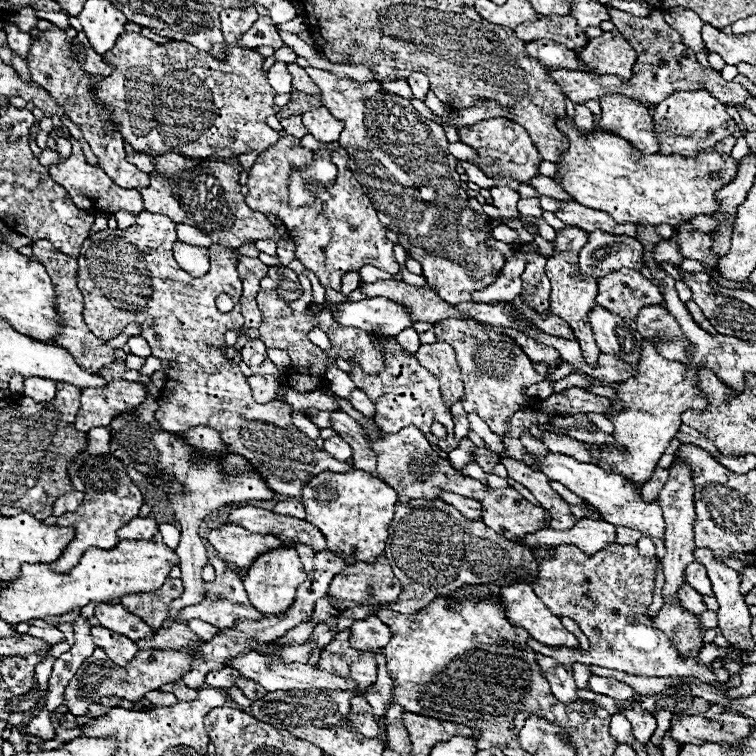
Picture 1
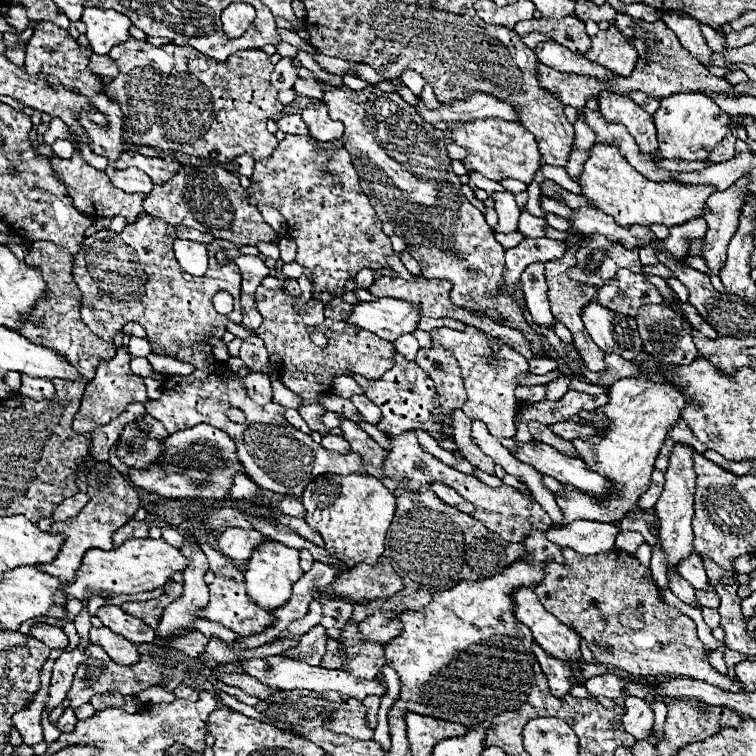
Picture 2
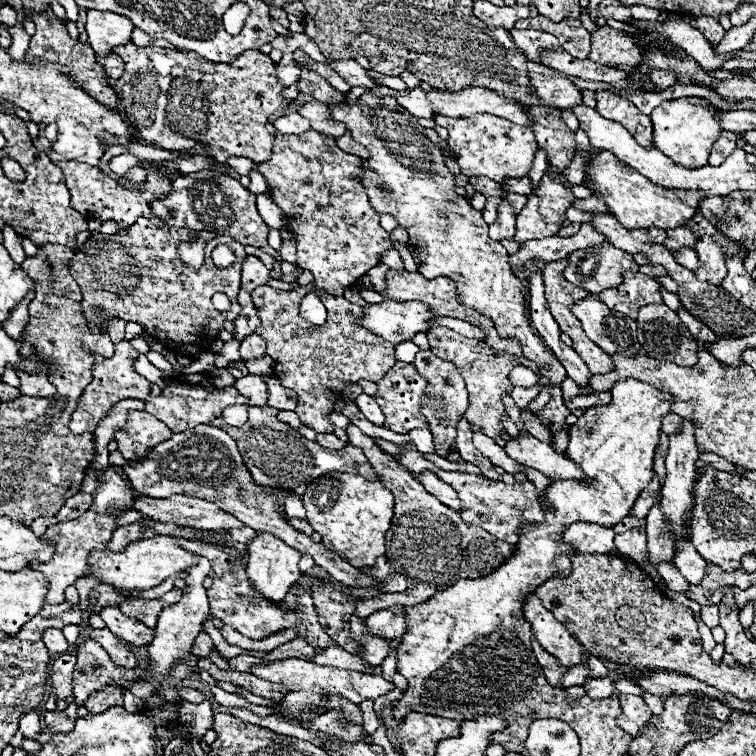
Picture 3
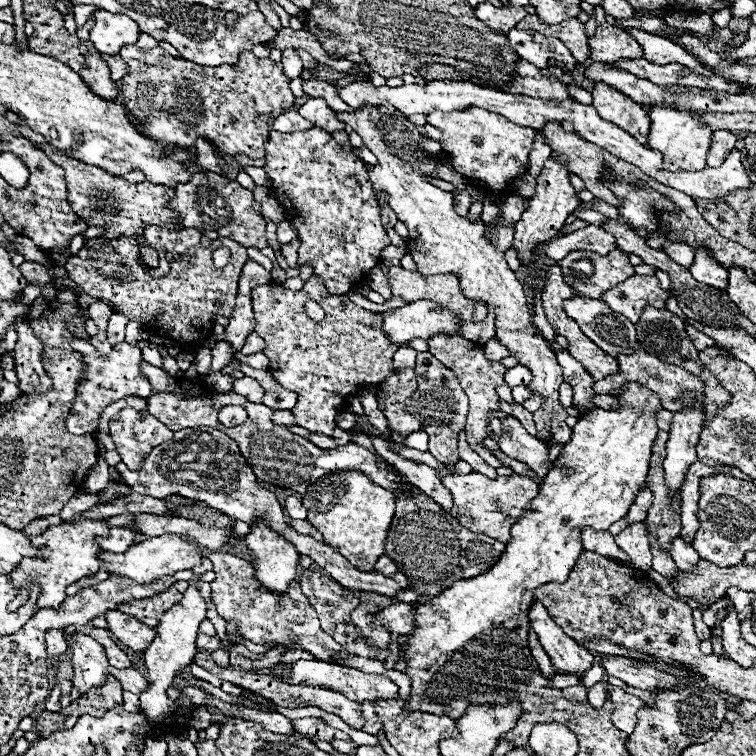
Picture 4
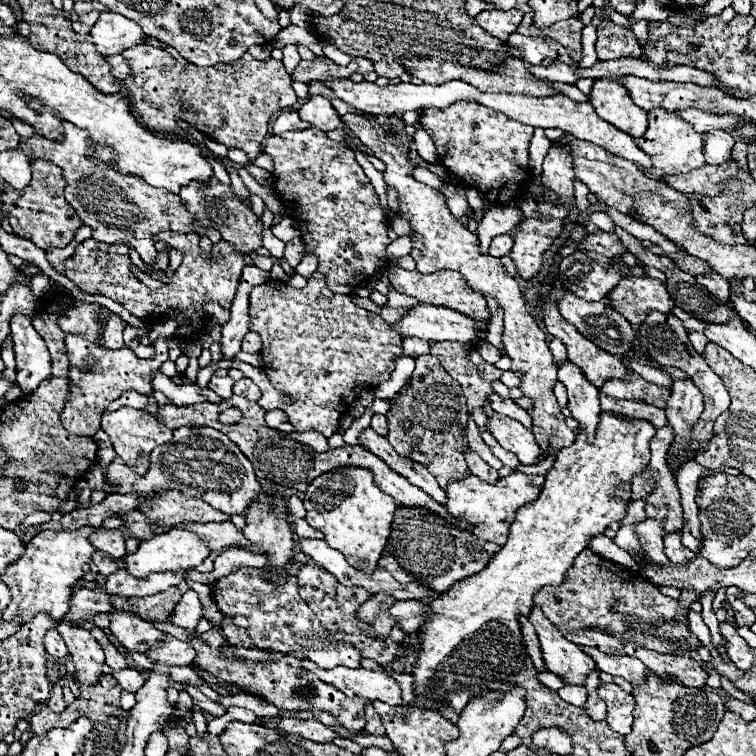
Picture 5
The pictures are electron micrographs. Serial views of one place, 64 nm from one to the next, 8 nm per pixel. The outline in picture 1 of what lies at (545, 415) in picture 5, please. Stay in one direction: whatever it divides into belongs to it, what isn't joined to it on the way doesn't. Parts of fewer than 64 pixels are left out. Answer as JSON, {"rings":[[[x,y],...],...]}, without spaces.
{"rings":[[[306,66],[306,72],[320,88],[322,104],[332,112],[334,118],[346,122],[338,142],[348,150],[348,166],[354,178],[362,184],[366,196],[374,204],[380,222],[398,236],[398,242],[404,246],[406,254],[422,264],[428,286],[434,288],[448,304],[468,302],[472,300],[474,290],[490,286],[498,278],[498,272],[504,266],[504,258],[498,250],[486,246],[486,228],[482,222],[476,222],[476,214],[468,204],[468,194],[460,186],[460,174],[456,172],[458,160],[448,154],[444,128],[420,116],[410,100],[382,90],[380,82],[336,78],[332,72],[312,66]]]}

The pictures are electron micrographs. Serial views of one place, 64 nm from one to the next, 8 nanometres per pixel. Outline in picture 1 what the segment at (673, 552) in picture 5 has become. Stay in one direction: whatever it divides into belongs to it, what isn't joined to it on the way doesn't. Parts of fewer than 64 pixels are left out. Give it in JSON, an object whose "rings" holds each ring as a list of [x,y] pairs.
{"rings":[[[692,562],[690,568],[686,568],[686,582],[696,592],[700,592],[702,596],[710,596],[712,594],[712,586],[710,586],[710,580],[706,576],[706,568],[702,568],[702,564],[698,564],[698,562]]]}

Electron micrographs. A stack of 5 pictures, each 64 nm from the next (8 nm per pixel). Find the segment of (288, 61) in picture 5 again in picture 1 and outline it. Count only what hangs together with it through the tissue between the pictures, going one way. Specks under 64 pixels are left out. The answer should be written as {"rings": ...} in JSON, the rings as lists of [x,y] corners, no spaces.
{"rings":[[[276,62],[268,70],[268,82],[276,90],[276,94],[288,94],[292,90],[292,76],[288,74],[288,68],[284,62]]]}

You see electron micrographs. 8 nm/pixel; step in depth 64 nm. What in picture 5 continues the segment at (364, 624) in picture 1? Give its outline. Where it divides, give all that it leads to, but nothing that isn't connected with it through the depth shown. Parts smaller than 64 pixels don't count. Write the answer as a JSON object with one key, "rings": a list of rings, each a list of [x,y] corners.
{"rings":[[[398,600],[388,614],[396,620],[396,626],[404,632],[416,632],[424,620],[426,614],[430,614],[428,604],[420,600]]]}

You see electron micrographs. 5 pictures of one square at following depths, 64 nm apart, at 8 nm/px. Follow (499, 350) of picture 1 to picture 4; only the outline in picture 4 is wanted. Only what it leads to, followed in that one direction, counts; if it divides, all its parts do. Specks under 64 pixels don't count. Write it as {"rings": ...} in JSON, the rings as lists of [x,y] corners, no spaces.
{"rings":[[[436,334],[431,339],[428,339],[429,352],[433,356],[436,356],[442,364],[446,364],[446,368],[454,370],[454,374],[460,378],[462,382],[462,388],[466,392],[466,396],[470,398],[470,412],[468,412],[468,420],[466,420],[466,434],[468,434],[468,442],[476,448],[476,452],[486,460],[490,462],[490,466],[494,468],[500,468],[502,464],[488,452],[480,446],[480,440],[484,440],[486,436],[492,436],[492,430],[490,430],[490,412],[498,410],[498,394],[496,394],[496,386],[498,384],[506,384],[504,382],[504,374],[508,368],[504,368],[500,362],[494,362],[494,360],[488,360],[486,354],[484,354],[484,348],[482,344],[478,342],[470,342],[462,336],[446,336],[444,334]]]}

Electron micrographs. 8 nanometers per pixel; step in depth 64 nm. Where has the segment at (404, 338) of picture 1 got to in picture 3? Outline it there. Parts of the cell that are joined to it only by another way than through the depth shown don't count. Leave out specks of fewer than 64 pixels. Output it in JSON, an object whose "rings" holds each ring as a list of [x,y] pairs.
{"rings":[[[406,340],[404,344],[398,344],[398,346],[396,346],[396,360],[412,364],[412,362],[414,362],[414,356],[416,356],[418,350],[420,350],[420,348],[418,348],[412,340]]]}

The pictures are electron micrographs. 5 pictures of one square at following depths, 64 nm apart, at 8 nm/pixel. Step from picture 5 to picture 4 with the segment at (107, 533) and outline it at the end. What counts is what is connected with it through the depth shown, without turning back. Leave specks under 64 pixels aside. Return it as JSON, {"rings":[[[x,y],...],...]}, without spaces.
{"rings":[[[110,528],[110,536],[108,538],[100,538],[98,544],[102,550],[114,552],[114,554],[122,554],[128,550],[130,544],[134,544],[136,538],[136,530],[134,528]]]}

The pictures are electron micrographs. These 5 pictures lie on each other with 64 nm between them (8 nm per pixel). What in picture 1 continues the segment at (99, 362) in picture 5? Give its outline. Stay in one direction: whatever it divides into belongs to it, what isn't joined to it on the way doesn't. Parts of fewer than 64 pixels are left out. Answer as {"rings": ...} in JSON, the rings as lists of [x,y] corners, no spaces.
{"rings":[[[116,360],[110,364],[110,368],[102,368],[98,374],[102,374],[108,384],[106,388],[84,388],[80,392],[80,410],[76,416],[76,430],[80,432],[88,432],[90,428],[98,428],[98,426],[108,426],[110,418],[118,416],[118,412],[128,412],[134,410],[138,404],[142,404],[146,400],[146,392],[144,386],[132,380],[124,380],[122,374],[126,372],[126,362],[124,360]]]}

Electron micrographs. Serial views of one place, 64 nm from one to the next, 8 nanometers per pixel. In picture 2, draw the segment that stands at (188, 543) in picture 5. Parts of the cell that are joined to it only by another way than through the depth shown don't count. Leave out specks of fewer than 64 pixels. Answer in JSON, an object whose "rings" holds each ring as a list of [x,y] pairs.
{"rings":[[[130,538],[116,550],[100,550],[90,548],[86,556],[82,558],[80,568],[76,570],[76,576],[72,584],[64,586],[64,604],[70,598],[76,598],[84,602],[90,596],[120,596],[120,594],[138,594],[138,592],[150,592],[168,582],[168,578],[174,572],[180,572],[186,568],[188,560],[178,552],[178,548],[166,544],[162,538]]]}

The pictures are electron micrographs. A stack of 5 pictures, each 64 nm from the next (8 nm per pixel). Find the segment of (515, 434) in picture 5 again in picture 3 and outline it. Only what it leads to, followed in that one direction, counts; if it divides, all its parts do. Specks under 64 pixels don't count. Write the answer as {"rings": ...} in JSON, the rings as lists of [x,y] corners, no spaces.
{"rings":[[[516,436],[506,446],[506,452],[510,458],[518,460],[524,466],[530,466],[534,470],[540,470],[542,474],[554,478],[554,480],[576,480],[576,482],[592,482],[588,478],[580,464],[564,458],[564,454],[554,452],[550,444],[544,444],[536,440],[534,436]]]}

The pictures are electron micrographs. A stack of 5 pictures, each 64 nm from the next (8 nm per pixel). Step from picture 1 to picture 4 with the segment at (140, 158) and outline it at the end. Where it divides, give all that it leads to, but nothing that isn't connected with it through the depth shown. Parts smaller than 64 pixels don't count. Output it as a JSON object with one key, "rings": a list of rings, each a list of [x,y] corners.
{"rings":[[[44,144],[40,146],[54,164],[60,164],[66,170],[66,182],[68,182],[68,202],[72,210],[86,220],[88,226],[104,226],[106,236],[136,236],[142,232],[142,222],[146,224],[158,224],[166,228],[176,228],[182,230],[176,222],[176,216],[166,210],[166,202],[174,196],[172,186],[162,186],[162,184],[150,184],[148,180],[140,184],[132,184],[122,180],[120,176],[110,176],[106,170],[98,166],[90,166],[84,162],[78,162],[64,152],[58,152],[54,146]]]}

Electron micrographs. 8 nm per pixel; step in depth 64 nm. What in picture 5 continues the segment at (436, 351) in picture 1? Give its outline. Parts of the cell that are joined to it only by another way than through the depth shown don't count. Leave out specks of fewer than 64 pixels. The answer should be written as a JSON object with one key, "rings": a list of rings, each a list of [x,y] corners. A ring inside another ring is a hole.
{"rings":[[[422,354],[416,358],[416,370],[410,378],[410,388],[400,392],[400,400],[396,408],[392,408],[388,414],[388,442],[394,446],[394,450],[410,458],[412,450],[424,452],[430,458],[428,470],[436,476],[438,484],[446,488],[450,480],[460,480],[462,476],[468,476],[468,466],[462,456],[462,448],[466,444],[466,422],[468,422],[468,408],[466,398],[462,394],[460,384],[440,366],[438,358],[432,354]],[[402,420],[410,420],[414,428],[410,432],[404,432]],[[418,436],[422,444],[418,448],[412,446],[412,438]]]}

